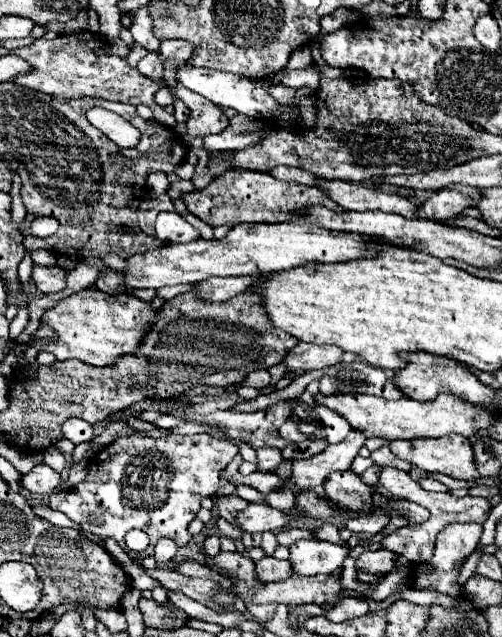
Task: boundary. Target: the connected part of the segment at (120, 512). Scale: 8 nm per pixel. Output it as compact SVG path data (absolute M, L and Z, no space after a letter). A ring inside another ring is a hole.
M134 433L128 437L120 437L100 453L90 457L86 479L72 487L70 491L56 491L50 495L50 507L54 511L66 513L72 521L76 521L84 531L94 533L102 539L114 537L118 545L132 557L142 559L144 555L154 553L154 545L162 537L174 539L180 547L186 545L192 537L186 531L188 523L196 517L200 509L202 497L212 497L218 493L220 471L236 457L238 447L230 441L220 441L210 435L166 435L166 437L150 437L142 433ZM130 529L142 529L150 537L150 545L144 553L130 551L124 543L124 535Z

